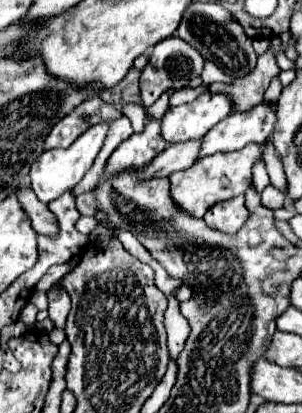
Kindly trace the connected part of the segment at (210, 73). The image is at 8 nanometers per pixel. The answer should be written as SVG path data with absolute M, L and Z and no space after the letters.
M205 60L201 78L208 86L216 82L232 84L235 80L230 75L227 75L227 73L225 73L222 69L219 69L213 61L209 60Z

